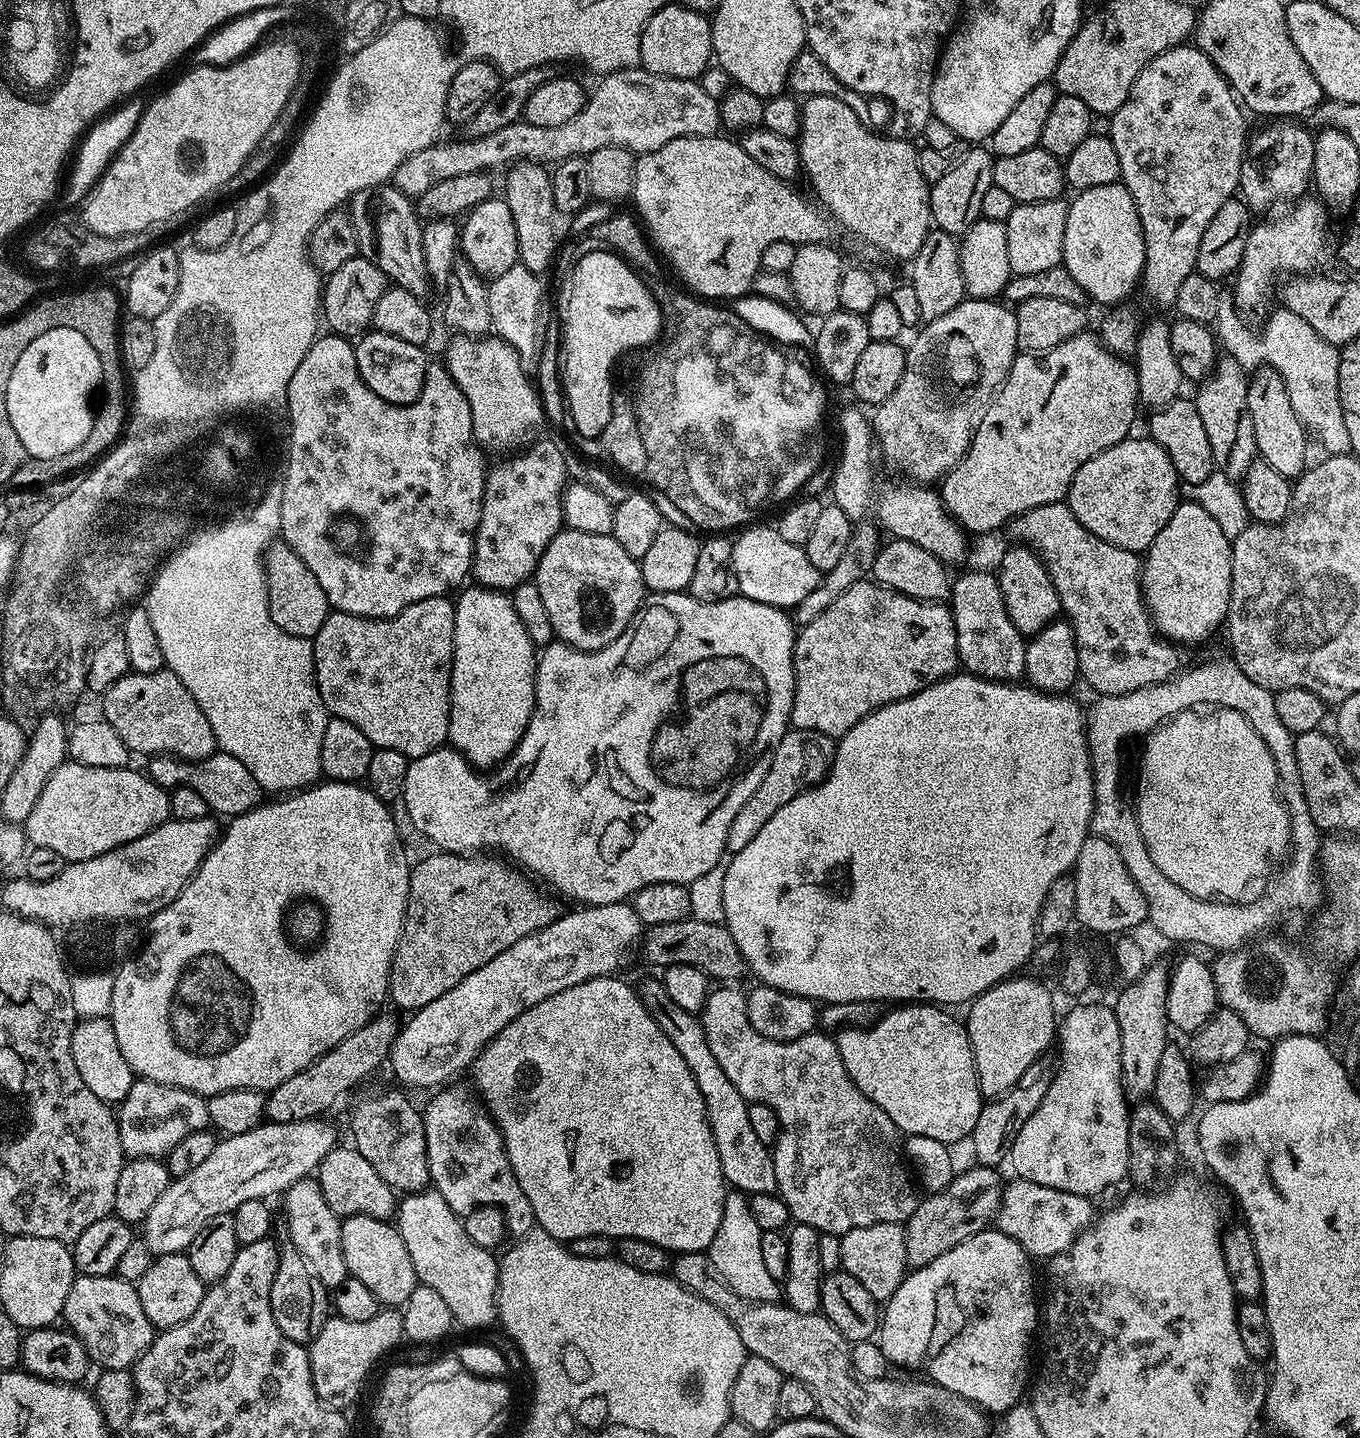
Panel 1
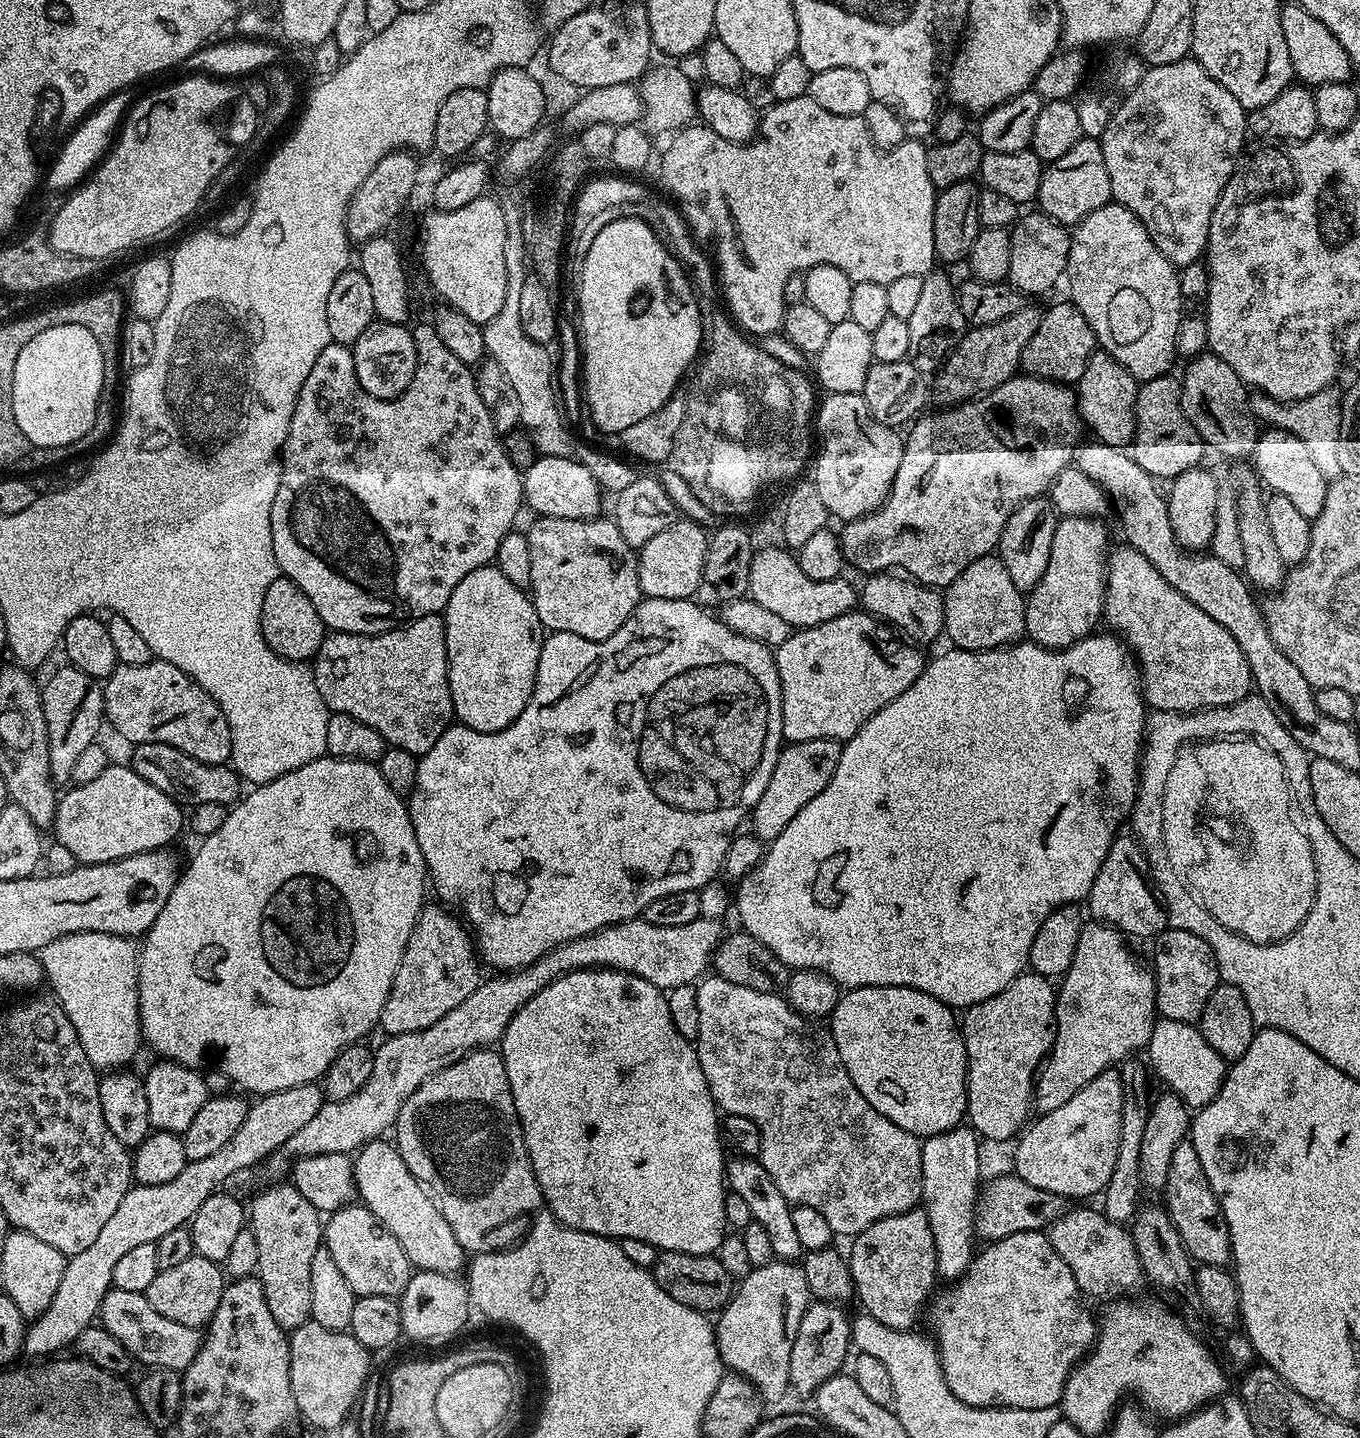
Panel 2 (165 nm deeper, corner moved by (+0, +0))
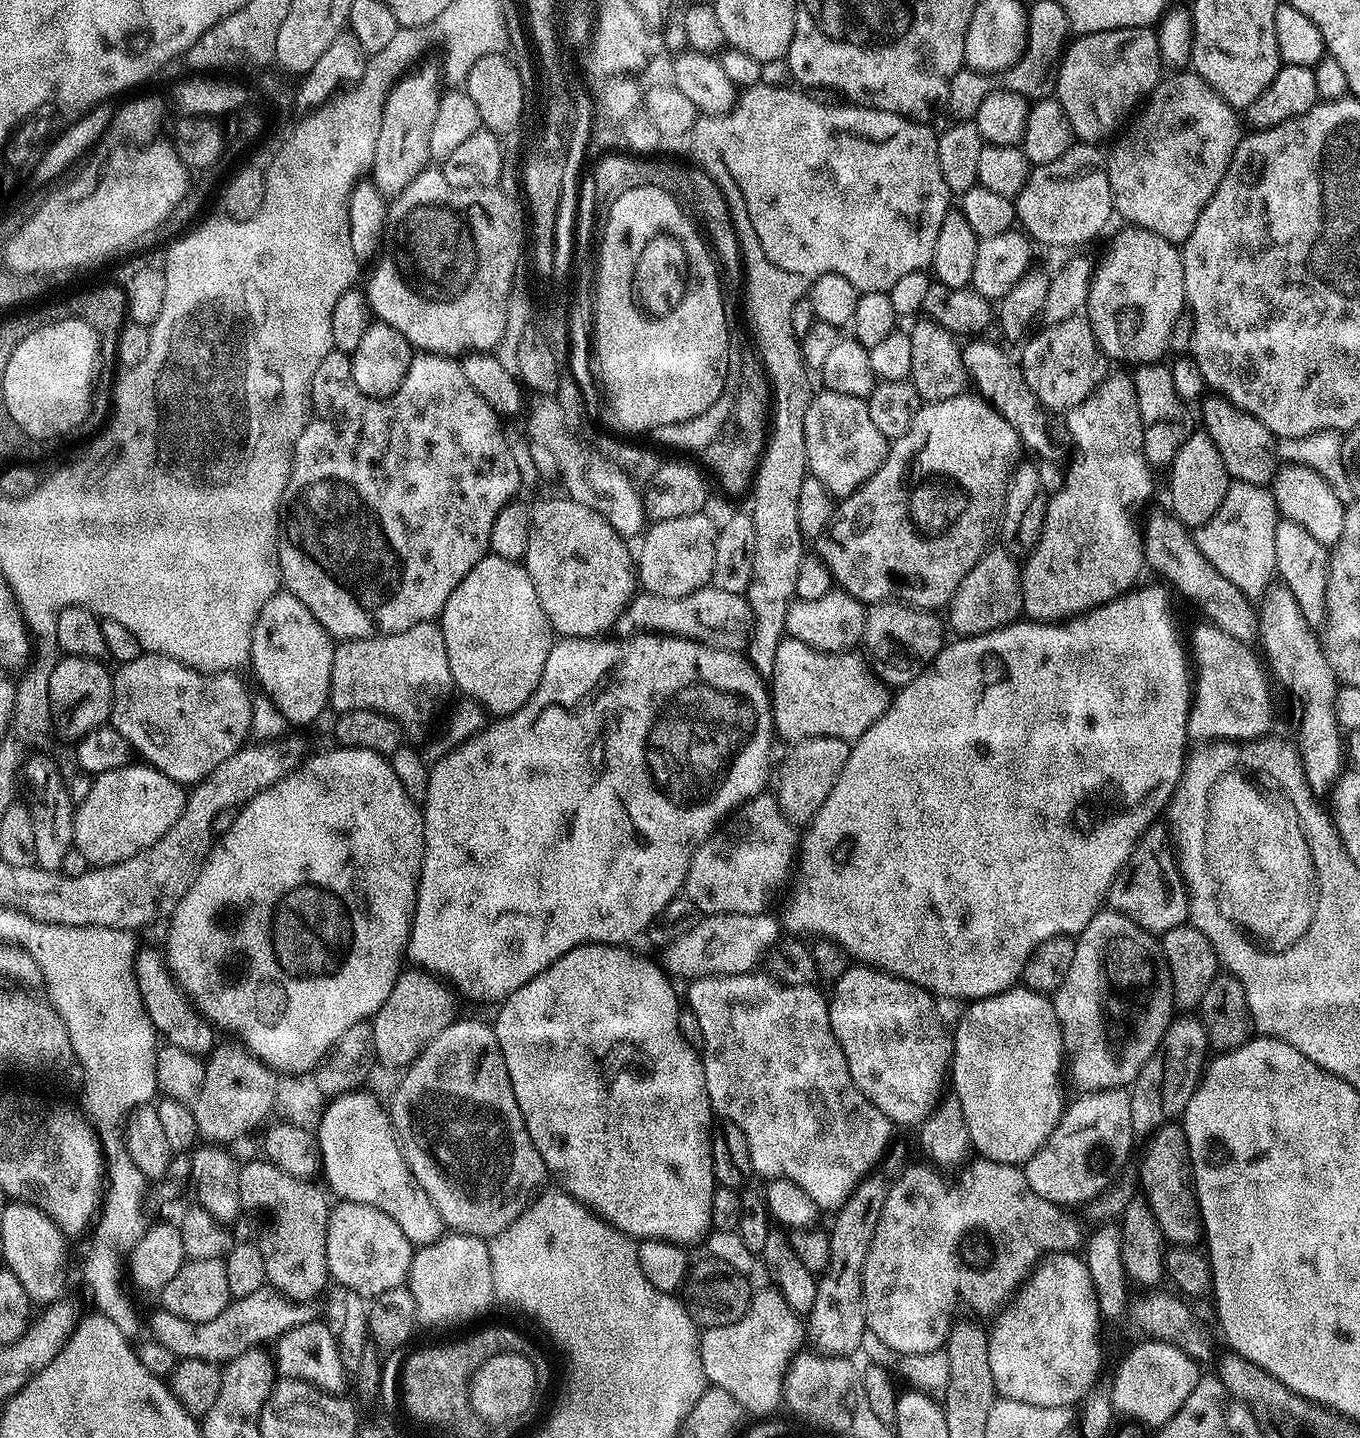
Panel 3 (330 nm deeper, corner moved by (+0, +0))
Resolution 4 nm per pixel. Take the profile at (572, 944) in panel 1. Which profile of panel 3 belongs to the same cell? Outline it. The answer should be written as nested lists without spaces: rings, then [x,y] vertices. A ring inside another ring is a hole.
[[[767,911],[754,914],[705,915],[696,923],[694,930],[686,930],[682,938],[672,941],[663,949],[664,971],[672,978],[681,976],[684,982],[700,980],[704,976],[737,976],[753,971],[757,967],[755,964],[759,960],[761,963],[782,936],[781,921],[768,915]]]

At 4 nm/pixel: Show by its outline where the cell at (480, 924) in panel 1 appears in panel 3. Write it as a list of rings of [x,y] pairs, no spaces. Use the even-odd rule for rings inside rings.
[[[427,970],[401,971],[400,976],[394,982],[394,990],[390,990],[390,998],[382,1002],[382,1006],[372,1017],[370,1023],[374,1030],[374,1050],[376,1059],[383,1064],[400,1064],[407,1066],[424,1051],[424,1047],[434,1039],[446,1026],[450,1026],[457,1019],[456,996],[447,988],[445,981],[439,975]]]

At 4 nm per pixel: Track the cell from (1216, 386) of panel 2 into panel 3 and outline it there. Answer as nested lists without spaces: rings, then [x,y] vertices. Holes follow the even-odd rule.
[[[1205,395],[1200,406],[1200,416],[1204,419],[1203,431],[1207,432],[1214,446],[1218,446],[1218,454],[1222,454],[1224,469],[1227,470],[1229,477],[1251,484],[1271,485],[1278,467],[1277,437],[1273,436],[1272,431],[1262,426],[1258,418],[1232,404],[1224,395]]]

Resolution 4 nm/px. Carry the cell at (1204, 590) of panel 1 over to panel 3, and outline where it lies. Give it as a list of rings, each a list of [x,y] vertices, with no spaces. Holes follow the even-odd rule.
[[[1196,430],[1190,438],[1186,438],[1182,450],[1178,450],[1170,465],[1170,472],[1172,477],[1168,480],[1168,492],[1172,495],[1172,515],[1178,517],[1189,530],[1210,522],[1210,518],[1214,518],[1214,510],[1222,506],[1222,498],[1226,498],[1230,477],[1224,469],[1222,454],[1218,454],[1218,446],[1214,446],[1207,432]]]

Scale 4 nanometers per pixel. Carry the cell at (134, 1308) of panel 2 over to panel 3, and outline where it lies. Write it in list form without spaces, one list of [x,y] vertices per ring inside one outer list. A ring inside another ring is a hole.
[[[271,1286],[254,1290],[254,1294],[246,1294],[241,1300],[233,1299],[231,1304],[218,1314],[218,1318],[210,1318],[210,1322],[186,1322],[186,1318],[178,1318],[178,1314],[170,1314],[157,1310],[152,1316],[151,1339],[162,1342],[166,1350],[170,1350],[182,1360],[198,1358],[217,1366],[223,1366],[229,1360],[238,1358],[246,1350],[257,1347],[260,1340],[275,1342],[283,1332],[289,1332],[294,1326],[306,1324],[310,1319],[305,1305],[287,1300],[282,1293]]]

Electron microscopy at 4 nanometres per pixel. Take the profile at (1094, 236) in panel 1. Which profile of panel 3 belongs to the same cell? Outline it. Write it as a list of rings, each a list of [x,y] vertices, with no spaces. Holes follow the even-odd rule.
[[[1124,226],[1109,242],[1108,249],[1104,252],[1104,261],[1095,265],[1088,291],[1086,318],[1105,356],[1113,361],[1125,360],[1131,366],[1163,361],[1164,352],[1169,351],[1171,331],[1174,330],[1178,316],[1184,311],[1186,301],[1181,249],[1150,230]]]

